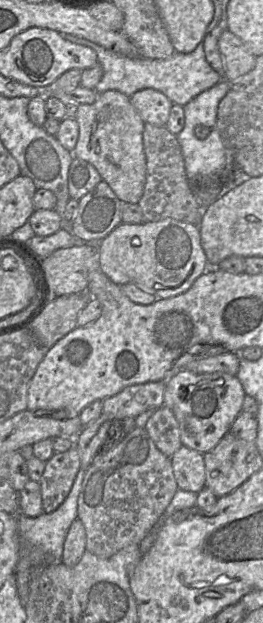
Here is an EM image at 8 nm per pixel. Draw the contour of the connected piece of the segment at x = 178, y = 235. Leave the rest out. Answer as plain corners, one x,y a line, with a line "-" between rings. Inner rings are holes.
174,219
142,224
119,224
98,244
99,264
103,273
115,284
132,283
153,294
157,299
167,299
186,292
210,268
201,246
199,227

